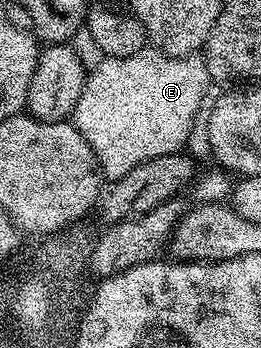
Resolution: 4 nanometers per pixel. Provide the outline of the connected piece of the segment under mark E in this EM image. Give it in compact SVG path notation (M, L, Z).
M147 49L140 53L132 53L132 57L102 57L99 60L87 74L72 122L92 146L105 178L110 181L119 179L146 160L181 152L195 121L201 116L200 109L208 87L212 85L205 58L201 54L165 55L163 51Z

